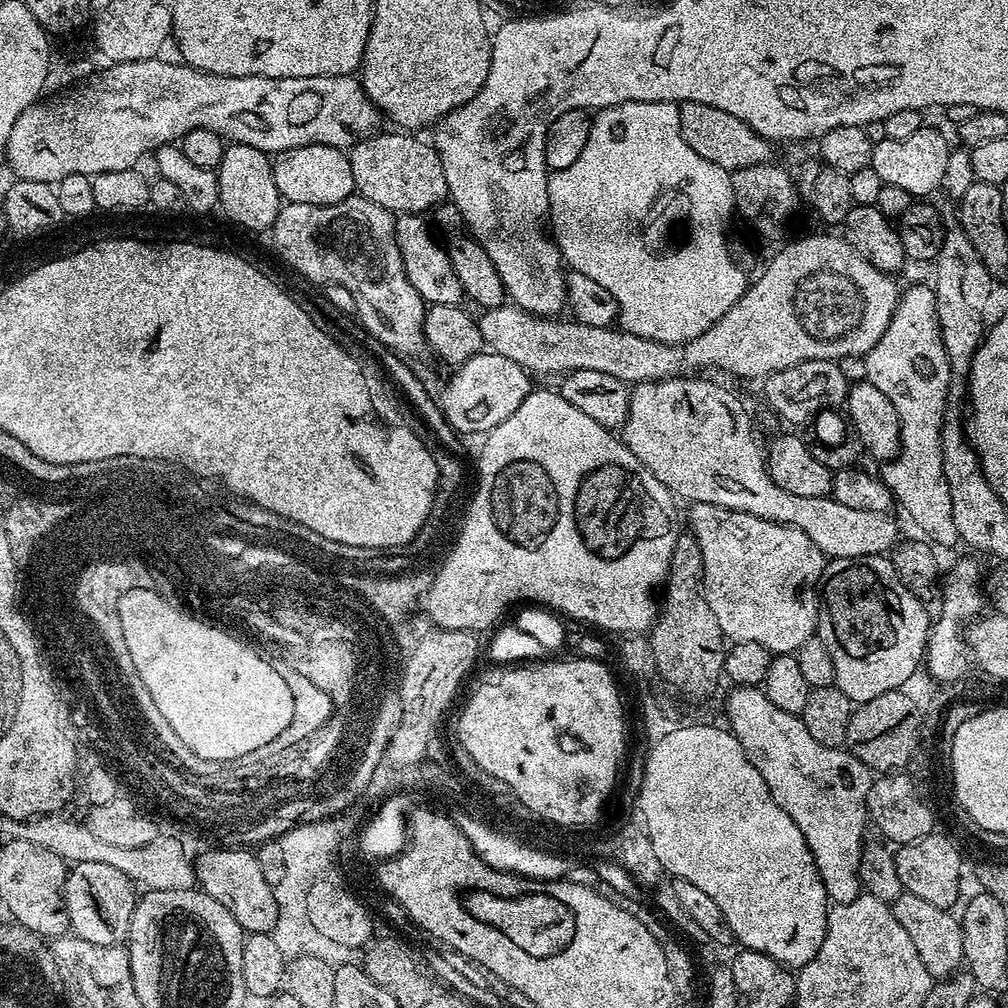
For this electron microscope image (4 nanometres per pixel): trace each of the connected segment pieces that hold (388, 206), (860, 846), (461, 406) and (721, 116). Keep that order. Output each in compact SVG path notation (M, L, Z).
M404 130L384 131L377 131L358 141L348 152L350 170L354 170L356 192L393 214L424 214L427 213L427 208L435 209L443 205L449 199L449 194L446 174L435 147L429 141L427 144L426 141L419 140L416 137L419 135Z
M736 686L728 696L727 727L738 738L742 750L746 750L746 758L762 774L762 782L770 790L774 802L794 818L798 830L806 838L806 846L810 846L810 854L814 854L818 874L824 883L824 889L833 905L845 904L861 895L860 874L858 866L862 858L862 850L866 847L864 840L864 824L868 819L868 791L874 779L872 769L862 763L857 756L843 747L831 748L822 746L806 730L803 719L794 714L786 714L786 710L778 710L770 698L766 698L763 687L746 688Z
M490 351L479 352L474 358L459 365L455 369L452 381L444 388L444 393L439 393L438 403L448 420L448 425L458 434L464 432L480 432L487 434L494 426L506 422L518 406L533 391L530 374L518 362L510 362L510 358L502 358L502 354Z
M683 101L680 104L680 129L682 138L686 138L686 146L714 166L722 166L730 174L742 167L756 166L773 159L773 141L762 138L742 118L734 118L734 114L726 114L726 110L718 110L718 106L706 106L702 102Z

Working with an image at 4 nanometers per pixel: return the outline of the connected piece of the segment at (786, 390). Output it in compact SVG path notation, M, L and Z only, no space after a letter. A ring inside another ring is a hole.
M807 360L790 366L781 372L771 372L763 377L764 396L768 404L784 420L792 424L804 424L815 420L824 408L839 409L848 399L850 382L842 374L835 360Z

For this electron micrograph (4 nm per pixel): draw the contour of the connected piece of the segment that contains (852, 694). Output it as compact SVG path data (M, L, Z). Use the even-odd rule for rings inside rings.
M887 555L829 559L818 585L818 599L818 635L822 642L826 642L826 650L830 650L830 659L834 662L835 687L840 688L856 706L870 702L870 698L878 698L878 694L903 689L904 683L925 659L930 615L924 609L927 608L925 601L913 594L902 578L898 578L891 559Z

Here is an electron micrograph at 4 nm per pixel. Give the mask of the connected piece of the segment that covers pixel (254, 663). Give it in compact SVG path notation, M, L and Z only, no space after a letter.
M131 592L130 598L122 598L120 613L121 630L128 633L128 648L132 648L138 670L144 672L144 680L148 680L146 689L150 690L163 717L174 726L174 734L178 734L182 742L192 744L200 756L234 758L240 762L252 750L279 740L282 730L290 726L294 714L292 691L282 682L282 674L278 674L267 659L255 656L249 646L232 644L232 640L220 636L220 632L208 632L208 628L184 620L184 616L172 612L168 604L160 604L160 600L148 592Z

